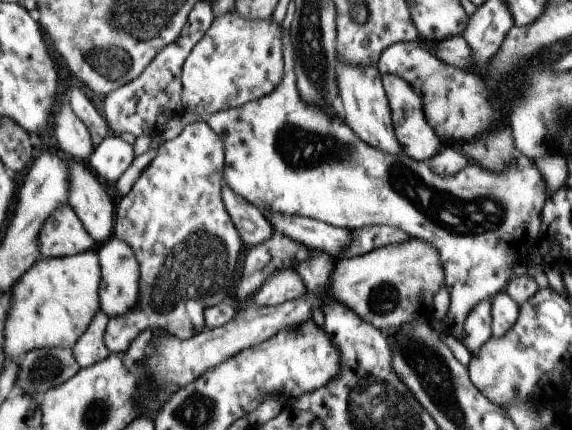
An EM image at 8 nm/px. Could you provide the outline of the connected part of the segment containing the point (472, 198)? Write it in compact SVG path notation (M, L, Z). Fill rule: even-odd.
M289 29L281 30L281 53L283 60L283 73L280 84L276 86L270 94L262 98L247 102L238 108L221 110L204 117L204 120L211 124L213 131L220 136L222 140L223 150L223 182L242 200L250 202L254 208L263 212L276 212L276 214L288 214L288 216L303 216L316 219L342 230L363 229L367 226L388 225L402 230L409 238L416 238L430 242L440 258L441 266L444 272L444 283L449 294L448 306L448 322L445 326L445 332L451 334L454 338L460 339L463 335L463 322L470 309L482 299L491 298L497 292L504 291L507 282L513 276L512 268L519 261L518 254L526 254L526 238L538 237L540 216L542 208L546 202L548 194L546 186L544 186L544 178L540 176L536 162L534 159L526 158L524 154L520 154L514 150L514 162L506 168L506 170L484 170L484 166L478 166L476 163L467 164L462 170L459 170L452 176L440 176L434 174L430 170L425 161L415 161L409 156L396 154L382 154L380 150L364 144L360 138L348 128L343 119L332 118L332 114L328 114L328 110L320 110L320 106L312 106L312 102L304 102L296 90L296 78L294 74L293 62L295 51L292 50L292 42L290 42Z

